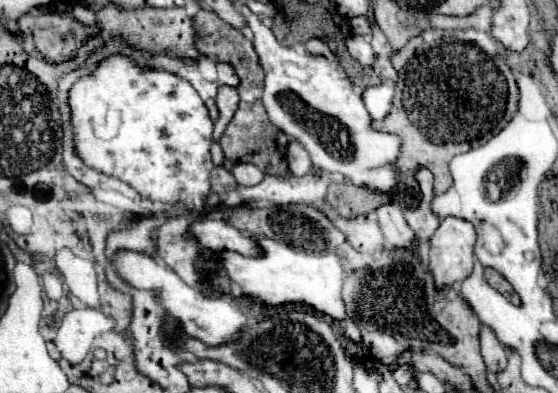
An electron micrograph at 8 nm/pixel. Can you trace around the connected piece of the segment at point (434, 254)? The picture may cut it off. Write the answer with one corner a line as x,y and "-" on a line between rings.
444,217
436,233
430,237
428,269
436,277
436,285
456,285
472,271
472,249
476,243
476,227
458,217

